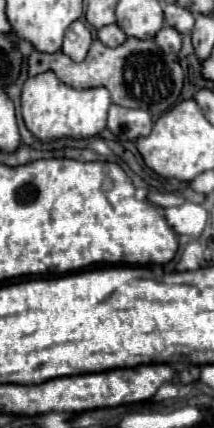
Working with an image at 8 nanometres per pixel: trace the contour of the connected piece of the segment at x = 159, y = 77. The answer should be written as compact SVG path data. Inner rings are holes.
M128 38L118 48L106 48L106 44L94 40L84 62L74 62L64 52L44 54L32 48L28 56L28 76L36 76L48 70L52 70L58 76L58 80L62 80L72 88L104 86L110 90L114 104L128 108L142 108L154 116L168 112L176 104L184 80L180 64L168 60L154 40L138 40L138 38Z

